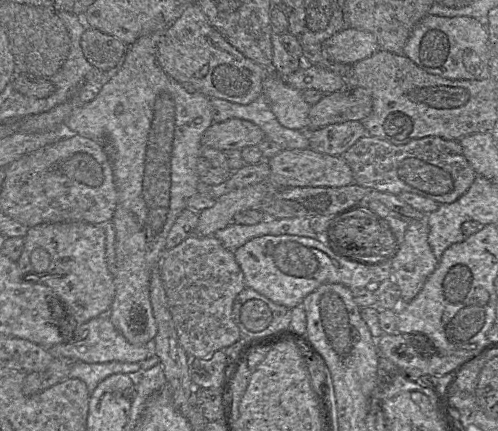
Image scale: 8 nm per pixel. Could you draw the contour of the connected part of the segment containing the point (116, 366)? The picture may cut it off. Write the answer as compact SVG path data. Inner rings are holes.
M110 361L104 363L74 362L68 378L82 380L91 394L106 377L115 373L136 373L141 370L139 362Z

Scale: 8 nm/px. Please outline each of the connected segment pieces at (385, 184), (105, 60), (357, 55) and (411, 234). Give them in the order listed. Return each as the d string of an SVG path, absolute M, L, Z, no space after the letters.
M366 134L346 150L342 157L352 171L353 183L359 186L394 195L411 192L439 204L455 202L468 191L477 177L459 141L435 136L395 145Z
M87 27L81 37L81 48L88 62L104 72L116 71L118 62L124 58L127 45L118 38L106 34L98 29Z
M346 27L324 41L322 50L332 61L353 65L376 53L379 45L374 34Z
M427 215L411 219L403 242L392 259L392 279L401 291L402 303L409 303L422 289L426 279L437 267L428 243Z

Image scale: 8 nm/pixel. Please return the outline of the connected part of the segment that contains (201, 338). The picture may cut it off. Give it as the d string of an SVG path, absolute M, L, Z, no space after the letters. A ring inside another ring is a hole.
M192 234L176 247L166 250L159 262L168 308L171 313L179 342L189 357L206 358L242 338L241 331L233 320L233 303L245 288L244 274L234 252L223 246L214 235Z

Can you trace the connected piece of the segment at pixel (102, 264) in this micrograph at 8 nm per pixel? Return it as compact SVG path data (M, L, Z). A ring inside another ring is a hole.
M69 222L31 227L16 261L24 280L44 284L53 290L74 324L81 325L99 315L107 315L114 300L114 277L106 262L105 224Z

